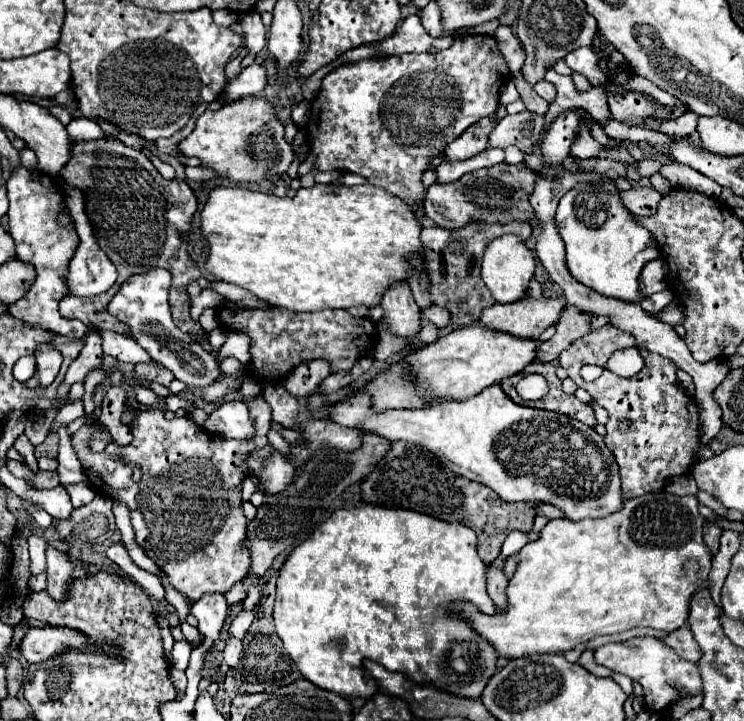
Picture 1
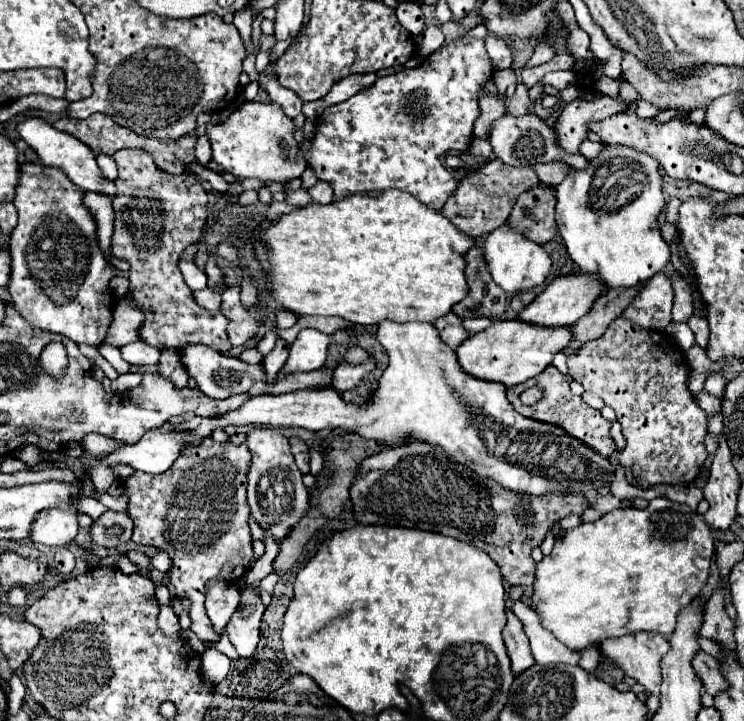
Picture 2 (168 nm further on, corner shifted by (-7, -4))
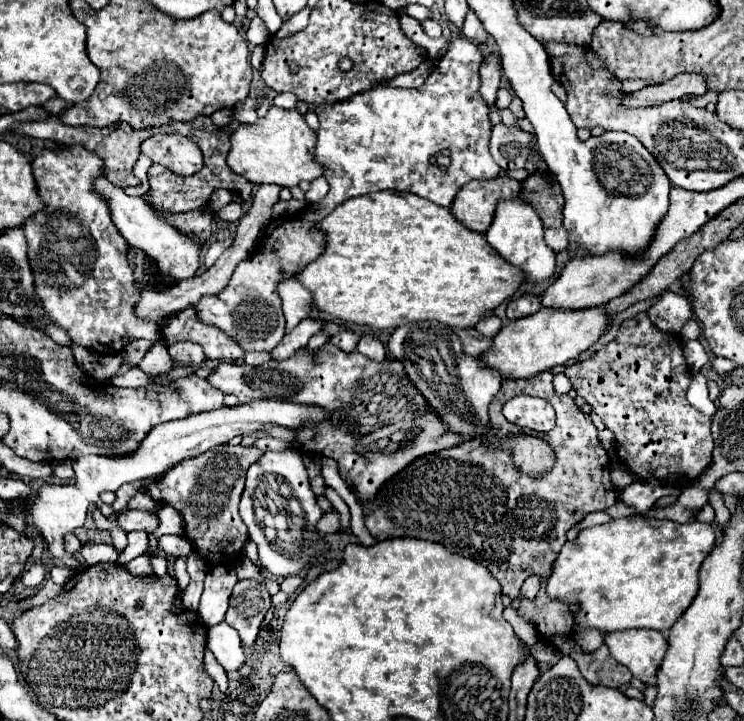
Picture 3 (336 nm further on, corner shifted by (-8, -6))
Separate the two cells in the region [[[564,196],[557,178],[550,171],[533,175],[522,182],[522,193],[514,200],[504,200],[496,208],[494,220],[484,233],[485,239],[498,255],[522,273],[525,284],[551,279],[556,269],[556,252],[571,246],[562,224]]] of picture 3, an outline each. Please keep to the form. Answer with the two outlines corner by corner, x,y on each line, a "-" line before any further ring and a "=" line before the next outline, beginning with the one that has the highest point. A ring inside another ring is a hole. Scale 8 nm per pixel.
550,171
533,175
522,182
522,199
529,204
542,220
544,240
556,252
571,246
568,234
562,224
564,196
557,178
=
522,195
514,200
504,200
496,208
494,220
484,233
485,239
498,255
522,273
525,284
537,284
551,279
556,269
556,253
544,240
542,220
530,208

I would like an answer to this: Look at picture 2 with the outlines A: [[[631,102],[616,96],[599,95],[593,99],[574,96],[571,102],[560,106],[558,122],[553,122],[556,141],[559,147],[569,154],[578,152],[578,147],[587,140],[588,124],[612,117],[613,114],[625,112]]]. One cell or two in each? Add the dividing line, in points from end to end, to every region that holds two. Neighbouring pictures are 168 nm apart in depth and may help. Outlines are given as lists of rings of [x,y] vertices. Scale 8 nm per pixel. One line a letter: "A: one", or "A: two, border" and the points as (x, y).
A: one

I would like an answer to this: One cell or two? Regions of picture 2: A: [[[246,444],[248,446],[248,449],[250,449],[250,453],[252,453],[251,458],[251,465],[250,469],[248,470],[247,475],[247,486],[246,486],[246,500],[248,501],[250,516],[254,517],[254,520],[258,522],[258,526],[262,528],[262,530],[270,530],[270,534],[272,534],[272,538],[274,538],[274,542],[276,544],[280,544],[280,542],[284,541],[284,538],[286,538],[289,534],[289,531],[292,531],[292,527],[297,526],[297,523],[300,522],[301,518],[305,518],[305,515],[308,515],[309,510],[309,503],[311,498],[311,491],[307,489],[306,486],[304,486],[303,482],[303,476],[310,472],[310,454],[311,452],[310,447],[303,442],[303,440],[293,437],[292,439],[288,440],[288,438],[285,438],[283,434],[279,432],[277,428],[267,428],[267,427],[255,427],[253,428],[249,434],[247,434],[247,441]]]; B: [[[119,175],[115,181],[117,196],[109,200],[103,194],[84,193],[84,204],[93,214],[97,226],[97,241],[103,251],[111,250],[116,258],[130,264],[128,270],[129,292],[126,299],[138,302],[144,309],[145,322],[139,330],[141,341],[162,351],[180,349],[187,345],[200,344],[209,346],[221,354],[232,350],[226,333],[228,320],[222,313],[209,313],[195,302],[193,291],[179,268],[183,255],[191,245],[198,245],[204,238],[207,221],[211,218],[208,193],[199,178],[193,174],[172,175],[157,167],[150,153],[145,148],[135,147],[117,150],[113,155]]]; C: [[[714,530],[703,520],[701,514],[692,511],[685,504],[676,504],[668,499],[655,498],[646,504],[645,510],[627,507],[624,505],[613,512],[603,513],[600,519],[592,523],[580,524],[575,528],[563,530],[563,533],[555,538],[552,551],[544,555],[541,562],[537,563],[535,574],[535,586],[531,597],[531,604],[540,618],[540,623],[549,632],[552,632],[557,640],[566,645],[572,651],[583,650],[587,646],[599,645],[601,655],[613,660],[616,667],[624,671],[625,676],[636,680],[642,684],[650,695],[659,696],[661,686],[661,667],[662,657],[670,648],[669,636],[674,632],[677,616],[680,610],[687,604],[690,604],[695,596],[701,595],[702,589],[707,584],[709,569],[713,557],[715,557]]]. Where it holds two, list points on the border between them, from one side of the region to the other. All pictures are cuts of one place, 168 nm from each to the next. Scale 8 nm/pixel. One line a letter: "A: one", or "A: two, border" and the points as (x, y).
A: two, border (289, 440), (295, 464), (303, 474)
B: two, border (111, 200), (113, 218), (110, 248)
C: two, border (667, 638), (656, 632), (641, 630), (608, 637), (599, 645)

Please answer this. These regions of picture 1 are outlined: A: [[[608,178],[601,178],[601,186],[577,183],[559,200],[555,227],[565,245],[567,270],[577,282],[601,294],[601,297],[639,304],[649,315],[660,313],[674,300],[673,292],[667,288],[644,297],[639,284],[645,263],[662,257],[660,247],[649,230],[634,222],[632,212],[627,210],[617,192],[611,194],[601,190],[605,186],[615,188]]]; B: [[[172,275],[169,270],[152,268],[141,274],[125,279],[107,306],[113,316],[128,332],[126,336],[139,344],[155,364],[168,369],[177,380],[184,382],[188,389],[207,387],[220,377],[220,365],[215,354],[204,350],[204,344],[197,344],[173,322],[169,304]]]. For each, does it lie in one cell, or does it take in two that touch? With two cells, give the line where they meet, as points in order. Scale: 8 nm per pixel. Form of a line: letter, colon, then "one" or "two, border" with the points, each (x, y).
A: one
B: one

